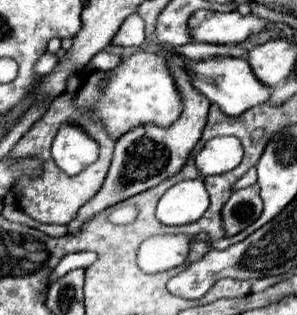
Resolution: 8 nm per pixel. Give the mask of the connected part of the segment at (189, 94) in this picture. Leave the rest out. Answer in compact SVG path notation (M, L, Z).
M167 56L167 60L171 64L171 72L175 72L175 80L179 80L179 92L183 92L183 100L185 100L183 116L179 116L179 120L171 128L151 128L151 126L135 128L127 136L123 136L123 140L115 144L115 154L103 188L79 212L101 212L109 206L115 206L117 202L123 202L139 192L145 192L161 184L163 180L177 174L185 166L191 150L199 142L203 128L207 124L207 112L211 104L209 100L205 100L205 96L199 96L195 88L187 86L187 76L183 72L183 58Z

